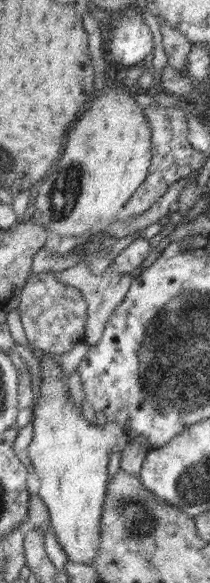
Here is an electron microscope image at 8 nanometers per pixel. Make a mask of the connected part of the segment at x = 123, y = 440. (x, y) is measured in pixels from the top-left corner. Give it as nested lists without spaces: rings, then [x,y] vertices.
[[[53,359],[40,360],[39,401],[32,410],[33,437],[28,446],[28,455],[35,473],[39,477],[40,488],[38,495],[46,504],[50,514],[50,524],[55,530],[59,544],[66,552],[68,560],[75,564],[89,565],[97,558],[100,547],[100,520],[109,483],[108,467],[110,454],[122,451],[130,439],[128,433],[121,432],[117,423],[109,421],[111,434],[105,434],[105,425],[89,423],[75,403],[70,399],[68,385],[61,379],[60,366]]]

